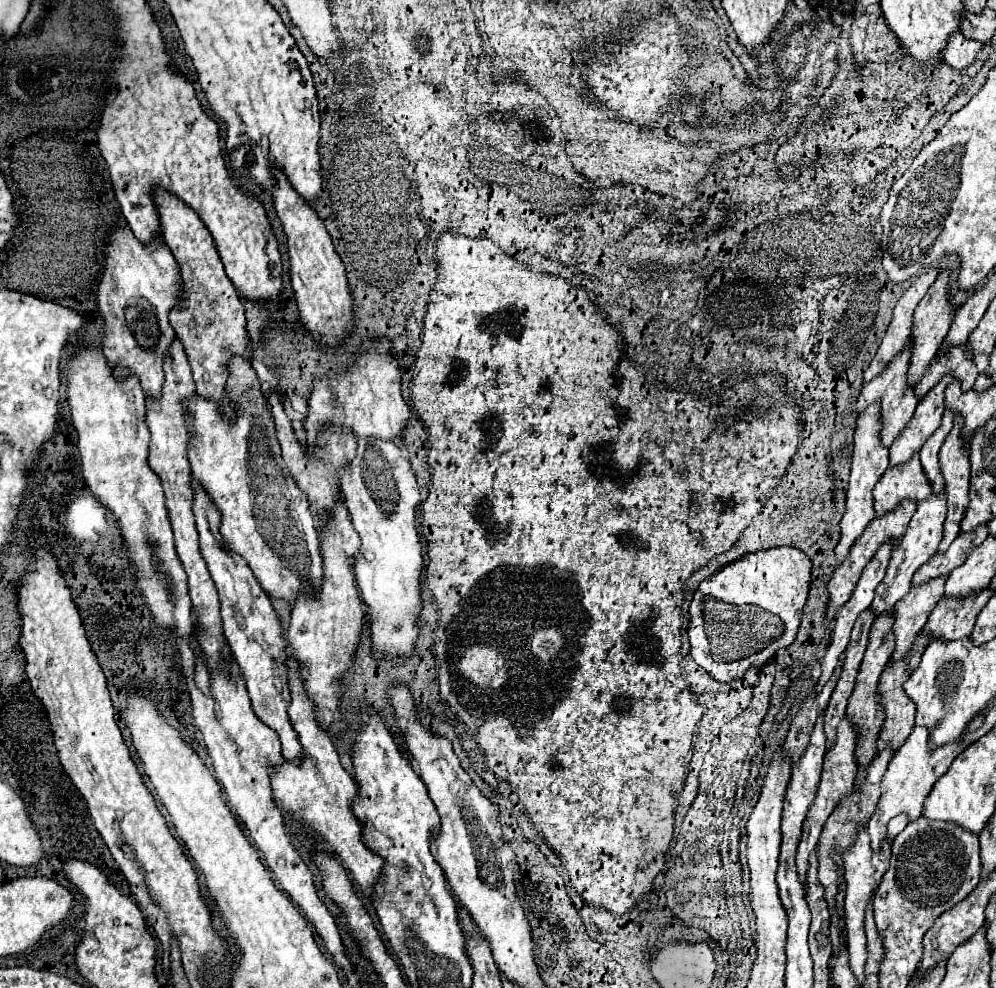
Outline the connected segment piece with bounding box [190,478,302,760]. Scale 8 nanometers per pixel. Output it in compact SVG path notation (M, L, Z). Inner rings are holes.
M190 478L190 486L194 490L192 512L196 518L196 530L200 534L200 554L208 566L208 572L214 580L216 590L218 590L224 636L230 644L234 660L242 668L242 674L244 674L244 680L248 686L248 696L252 702L252 710L266 726L270 726L278 734L278 738L282 742L284 758L296 760L296 758L300 758L302 750L300 750L298 736L292 730L292 724L286 714L288 704L290 704L290 692L288 692L286 684L280 690L274 686L274 678L276 678L274 660L280 660L278 676L280 676L280 680L286 682L284 660L288 658L288 654L286 654L286 642L282 638L282 626L278 622L278 616L276 616L266 592L256 582L252 570L244 562L244 558L240 558L238 554L232 554L232 550L228 550L228 546L224 546L224 538L220 538L220 512L216 510L216 506L212 506L212 502L208 502L208 494L204 494L204 490L200 490L200 482Z

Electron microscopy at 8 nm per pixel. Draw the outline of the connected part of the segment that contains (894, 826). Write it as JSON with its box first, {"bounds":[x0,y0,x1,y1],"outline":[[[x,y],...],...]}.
{"bounds":[888,814,908,840],"outline":[[[898,814],[896,818],[892,818],[892,822],[888,822],[888,836],[894,840],[908,824],[908,816],[906,814]]]}

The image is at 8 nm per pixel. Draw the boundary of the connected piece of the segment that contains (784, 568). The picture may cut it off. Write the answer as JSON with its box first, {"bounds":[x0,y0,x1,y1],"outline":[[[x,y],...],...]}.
{"bounds":[690,546,810,660],"outline":[[[792,546],[752,552],[720,568],[716,574],[706,578],[694,592],[694,600],[690,604],[692,634],[700,630],[700,602],[704,602],[704,598],[720,598],[720,602],[732,602],[732,606],[760,606],[760,610],[768,610],[768,614],[776,614],[776,618],[784,622],[784,634],[780,634],[780,638],[776,638],[776,642],[772,642],[772,646],[764,650],[764,658],[770,660],[780,648],[786,648],[796,640],[802,608],[810,590],[810,568],[810,558],[802,550]]]}

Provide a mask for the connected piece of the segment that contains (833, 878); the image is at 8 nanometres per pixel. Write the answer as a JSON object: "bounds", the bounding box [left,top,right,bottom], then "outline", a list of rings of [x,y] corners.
{"bounds":[818,748,894,950],"outline":[[[884,748],[882,752],[878,752],[872,762],[868,764],[868,774],[866,774],[866,782],[864,786],[860,786],[858,790],[854,790],[848,798],[844,798],[844,802],[840,802],[840,806],[836,806],[836,810],[830,814],[828,822],[824,824],[824,830],[820,834],[820,842],[818,842],[818,858],[820,858],[820,868],[818,868],[818,878],[820,878],[820,884],[824,886],[824,892],[826,892],[826,902],[830,904],[830,914],[832,914],[832,930],[830,930],[830,938],[832,938],[832,946],[838,950],[840,944],[842,944],[842,938],[840,938],[840,928],[838,928],[838,910],[834,906],[834,896],[838,892],[838,872],[836,872],[836,866],[834,862],[830,860],[830,854],[832,850],[836,850],[838,854],[844,854],[844,850],[848,850],[848,846],[854,842],[854,836],[858,834],[858,828],[860,826],[866,826],[868,818],[872,816],[872,810],[876,808],[876,802],[880,798],[880,780],[884,776],[884,770],[888,766],[888,762],[892,760],[894,756],[894,750],[892,748]]]}

